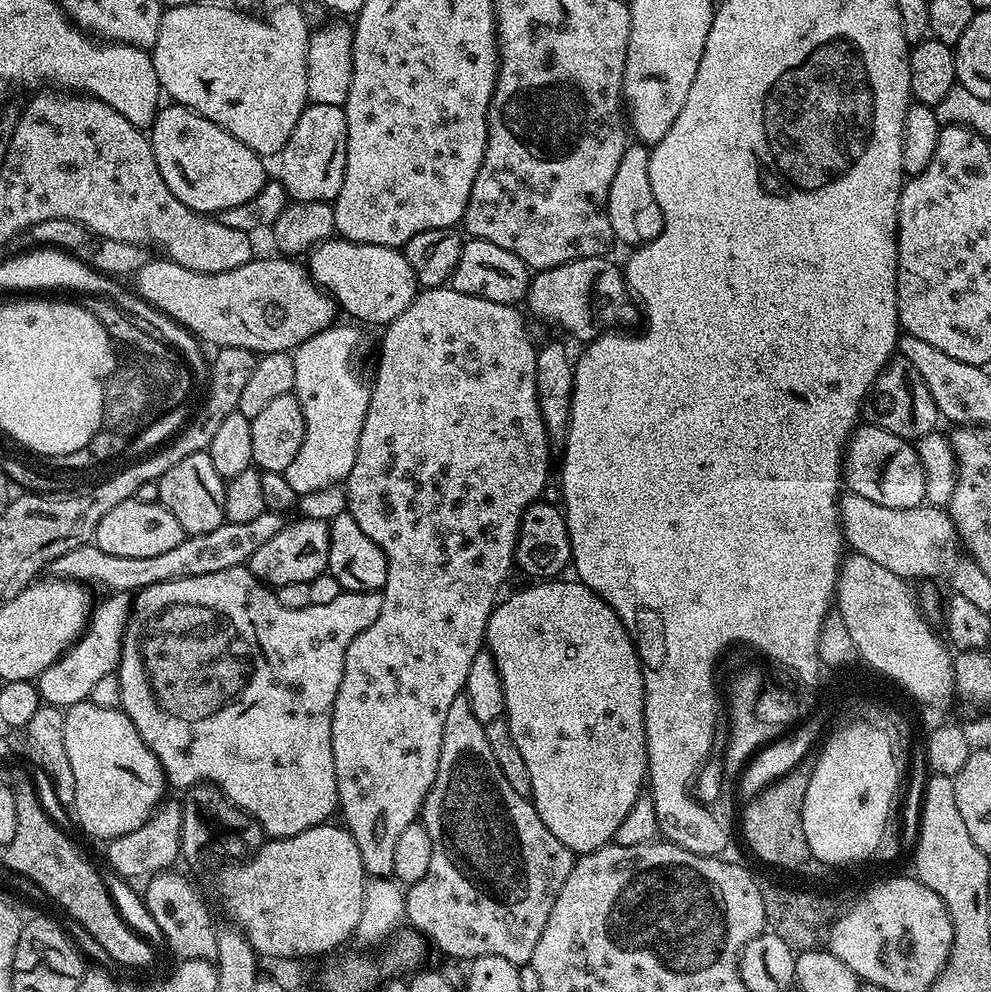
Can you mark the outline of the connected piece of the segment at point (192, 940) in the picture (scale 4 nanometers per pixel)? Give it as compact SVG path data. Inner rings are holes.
M177 870L158 872L143 885L144 904L158 931L164 935L170 951L180 960L215 961L218 954L217 925L200 897L200 892Z

